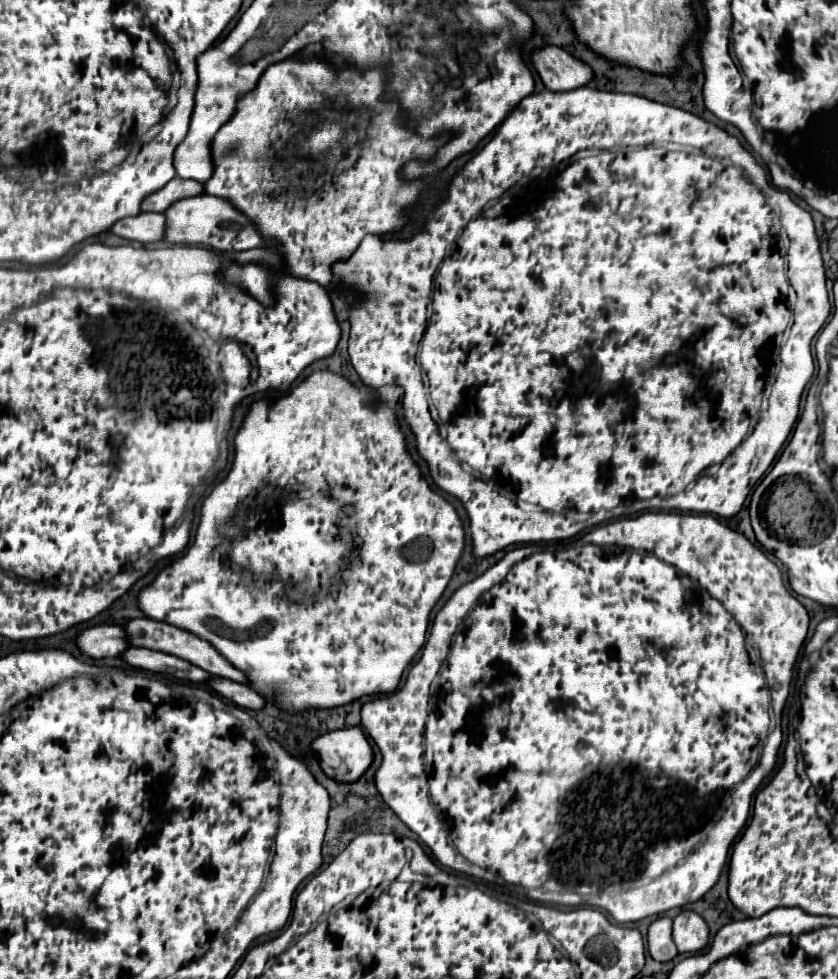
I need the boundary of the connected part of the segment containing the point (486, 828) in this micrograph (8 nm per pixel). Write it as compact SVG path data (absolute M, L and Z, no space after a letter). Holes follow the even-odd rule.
M646 511L631 519L621 519L598 525L583 537L583 541L595 543L595 545L577 545L577 547L565 547L559 551L537 551L537 547L513 549L495 567L487 569L481 577L459 587L453 593L453 597L443 605L443 609L435 615L431 635L421 649L419 661L411 665L403 689L362 705L361 725L365 733L375 741L375 745L379 747L379 751L383 755L383 761L381 761L379 769L375 771L375 785L377 785L383 801L431 849L433 857L443 867L463 873L463 855L465 855L467 861L487 869L487 871L499 873L507 883L515 883L515 885L521 885L527 889L543 887L549 891L557 891L555 905L567 905L574 909L579 909L579 907L597 909L609 919L609 923L611 923L611 917L617 923L635 923L649 915L657 915L657 913L663 913L673 907L683 907L685 903L695 903L707 891L711 891L711 887L719 881L719 877L727 865L729 849L749 819L751 795L755 795L755 791L761 787L761 783L777 767L777 755L779 755L783 742L782 711L785 701L787 701L787 695L789 695L789 689L791 689L793 667L795 667L799 649L807 637L809 615L807 615L807 609L785 587L781 569L771 559L767 559L763 555L763 551L757 545L753 545L745 535L739 531L733 531L731 527L727 527L725 523L721 523L719 519L711 517L711 515L677 515L674 512ZM739 625L743 627L747 637L751 637L753 647L759 649L763 663L759 659L759 653L747 653L745 633L741 631ZM433 681L437 687L431 693L433 709L430 710L429 685L433 685ZM769 707L773 707L773 715L777 721L775 727L769 725L771 723ZM717 793L722 793L722 799L719 801L715 815L703 827L703 821L697 819L697 803L699 803L697 797L707 797L707 795L717 795ZM571 797L577 797L577 825L571 825L573 819L567 819L567 817L561 819L561 807ZM595 869L603 869L603 871L615 869L615 873L623 873L623 877L639 877L639 881L653 879L653 877L655 879L641 887L621 885L621 889L618 890L618 887L616 889L614 887L614 891L611 891L611 883L609 883L611 873L595 873Z

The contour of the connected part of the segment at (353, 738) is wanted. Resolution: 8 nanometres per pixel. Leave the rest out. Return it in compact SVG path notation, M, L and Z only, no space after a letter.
M357 727L323 733L311 741L321 769L343 783L357 781L373 761L373 751L363 731Z

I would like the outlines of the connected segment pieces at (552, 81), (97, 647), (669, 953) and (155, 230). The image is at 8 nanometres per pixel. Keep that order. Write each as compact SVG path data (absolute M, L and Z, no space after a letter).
M555 45L535 49L531 61L545 87L551 91L569 91L575 87L583 87L593 77L589 65Z
M95 625L87 627L77 633L75 645L81 651L81 655L89 659L105 659L105 657L117 657L127 649L127 641L123 637L121 625Z
M659 917L649 925L647 947L655 961L671 961L677 955L677 947L671 939L671 919Z
M139 213L137 217L117 221L109 231L129 241L153 243L163 239L163 229L165 229L163 213Z

